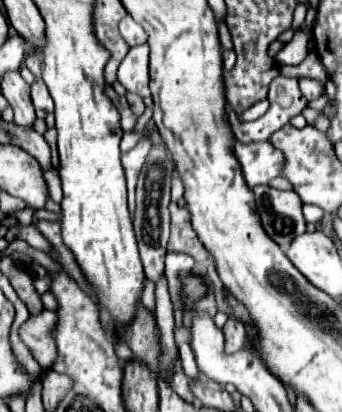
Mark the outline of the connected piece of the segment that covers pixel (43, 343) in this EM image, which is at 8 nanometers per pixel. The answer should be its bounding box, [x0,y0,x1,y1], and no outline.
[21,310,57,368]

